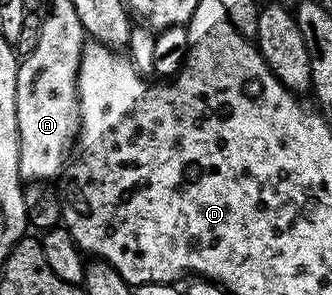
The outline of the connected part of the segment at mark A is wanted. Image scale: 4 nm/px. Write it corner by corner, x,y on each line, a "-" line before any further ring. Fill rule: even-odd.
46,16
42,17
42,26
40,27
39,42
36,45
36,49
28,54
26,57
21,58
18,66
18,95
19,101
16,103
16,115
18,116
18,134
20,135
20,175
23,182
26,183
46,183
51,179
49,177
57,178
59,174
63,172
64,166
68,160
68,154
71,152
72,142
75,140
78,131
78,102
75,100
78,91
78,68
80,67
80,55
82,54
82,46
86,44
88,38
86,36
86,28
80,23
80,19
77,21
49,21
-
54,89
54,97
58,101
46,101
50,97
50,92

